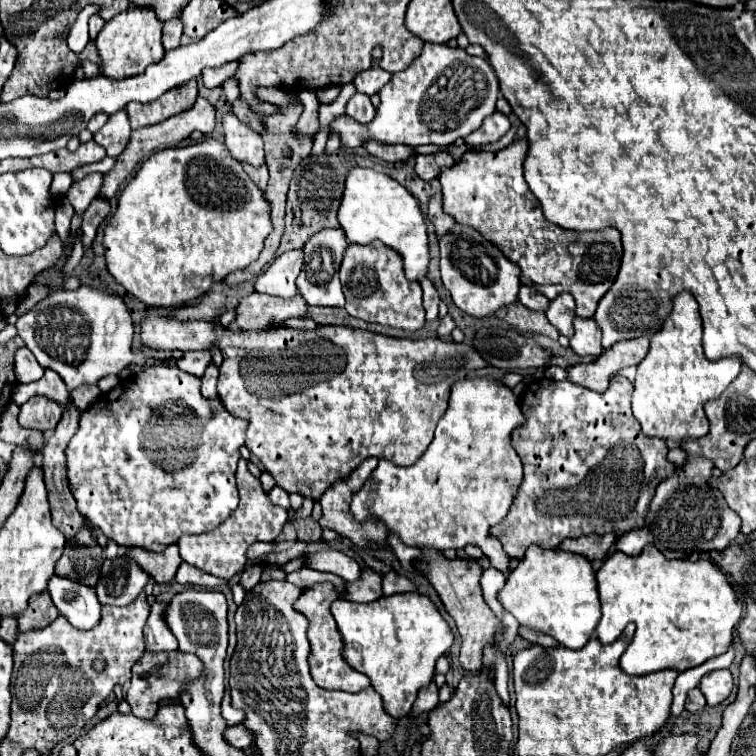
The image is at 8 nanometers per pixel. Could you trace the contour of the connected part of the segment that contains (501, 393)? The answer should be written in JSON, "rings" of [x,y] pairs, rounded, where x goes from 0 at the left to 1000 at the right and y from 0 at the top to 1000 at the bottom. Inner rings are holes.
{"rings":[[[610,501],[597,512],[594,538],[578,560],[575,578],[565,597],[541,618],[520,615],[517,610],[501,610],[485,639],[464,660],[467,687],[485,689],[499,687],[509,694],[512,705],[522,705],[541,724],[570,724],[578,729],[612,726],[615,721],[631,721],[660,755],[673,753],[673,737],[668,734],[660,713],[652,713],[649,697],[660,692],[681,657],[681,649],[692,634],[689,607],[673,586],[673,575],[681,562],[692,557],[687,528],[673,512],[652,501]]]}

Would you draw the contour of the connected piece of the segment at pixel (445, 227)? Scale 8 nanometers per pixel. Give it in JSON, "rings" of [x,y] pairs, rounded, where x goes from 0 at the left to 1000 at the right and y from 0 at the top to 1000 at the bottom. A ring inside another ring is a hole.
{"rings":[[[570,263],[567,266],[567,279],[565,279],[565,287],[567,292],[575,298],[575,306],[581,313],[591,311],[591,306],[597,306],[597,300],[602,300],[602,290],[597,290],[597,284],[591,284],[586,276],[583,276],[583,266],[581,263]]]}

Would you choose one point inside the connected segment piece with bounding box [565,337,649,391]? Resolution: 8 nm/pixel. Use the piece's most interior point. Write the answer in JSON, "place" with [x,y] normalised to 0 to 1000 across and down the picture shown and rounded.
{"place":[788,496]}

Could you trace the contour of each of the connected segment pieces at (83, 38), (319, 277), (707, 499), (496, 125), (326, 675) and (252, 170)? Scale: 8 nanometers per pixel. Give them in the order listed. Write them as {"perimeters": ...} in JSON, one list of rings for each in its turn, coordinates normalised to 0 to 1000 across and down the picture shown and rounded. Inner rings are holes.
{"perimeters":[[[[116,7],[104,17],[102,26],[94,36],[89,48],[89,58],[94,67],[107,70],[107,67],[112,65],[112,61],[119,54],[116,38],[118,22],[123,19],[128,19],[130,15],[131,9],[128,7]]],[[[427,303],[427,306],[411,311],[411,316],[401,324],[403,345],[401,345],[398,361],[393,366],[393,380],[409,403],[433,403],[433,406],[454,406],[456,403],[456,393],[451,385],[446,358],[448,358],[448,348],[454,345],[459,327],[462,327],[462,321],[459,321],[459,316],[454,316],[451,303]]],[[[917,602],[909,604],[903,620],[896,620],[885,630],[885,639],[872,639],[869,652],[861,663],[861,676],[856,681],[856,697],[837,700],[816,710],[813,726],[829,729],[851,729],[853,721],[864,718],[880,737],[906,739],[917,729],[943,729],[959,726],[975,708],[980,697],[980,687],[962,676],[962,665],[951,657],[940,644],[927,644],[937,639],[944,614],[939,607]],[[970,684],[970,687],[967,687]]],[[[655,147],[652,152],[647,152],[642,160],[639,160],[639,168],[634,168],[634,173],[628,173],[626,179],[618,179],[615,187],[618,192],[623,194],[634,194],[634,192],[642,192],[642,189],[655,189],[660,187],[671,173],[676,171],[676,163],[673,163],[673,155]]],[[[422,771],[398,784],[398,790],[390,798],[390,806],[398,808],[409,819],[409,848],[411,848],[409,882],[411,882],[411,893],[414,893],[417,903],[422,903],[422,909],[430,909],[430,911],[454,911],[462,917],[472,917],[472,914],[480,914],[483,909],[488,909],[491,901],[480,890],[470,888],[467,882],[459,882],[459,874],[454,872],[454,845],[451,845],[446,824],[435,808],[435,800],[443,795],[443,790],[446,790],[446,784],[438,771]]],[[[321,218],[321,224],[327,226],[327,231],[332,231],[332,237],[335,237],[335,242],[345,250],[345,253],[351,253],[353,250],[353,239],[356,239],[356,231],[353,231],[353,221],[348,218],[348,221],[324,221]]]]}

